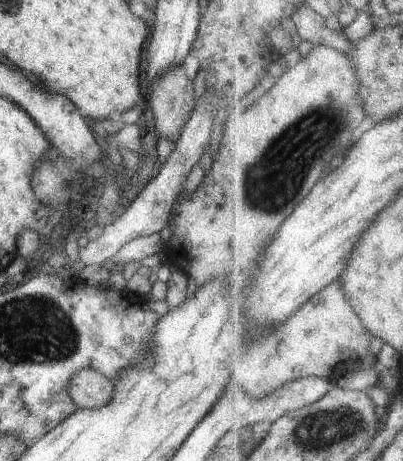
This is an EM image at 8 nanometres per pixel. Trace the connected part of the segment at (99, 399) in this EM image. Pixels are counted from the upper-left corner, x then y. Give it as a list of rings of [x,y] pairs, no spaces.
[[[84,369],[71,378],[68,388],[78,409],[99,409],[111,401],[114,383],[106,375]]]

